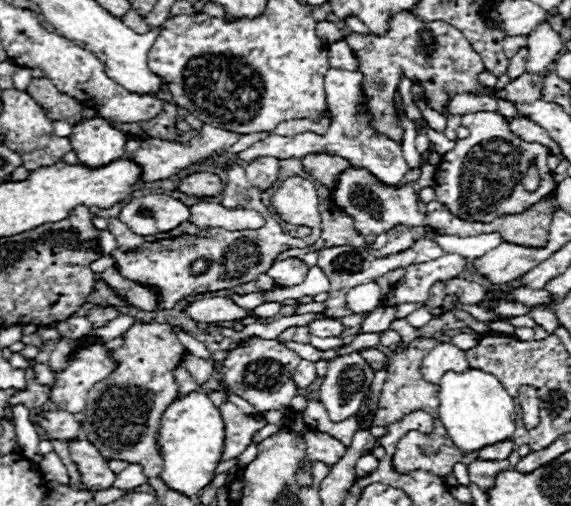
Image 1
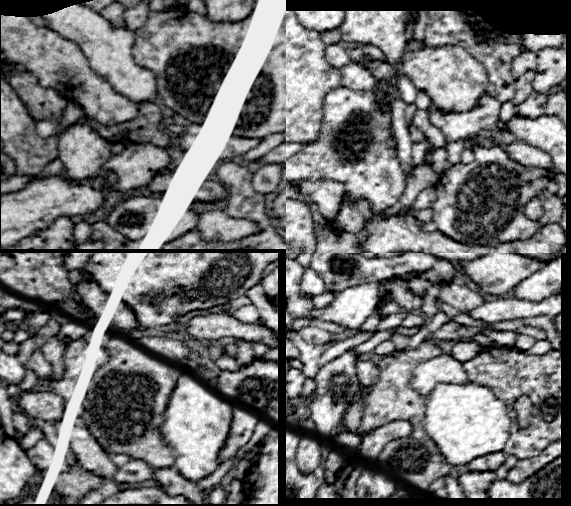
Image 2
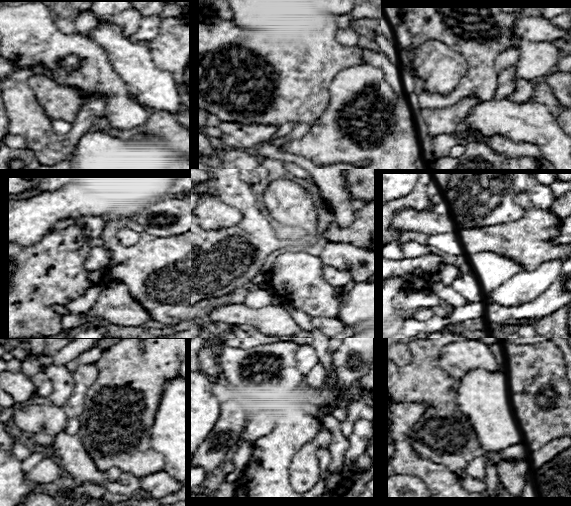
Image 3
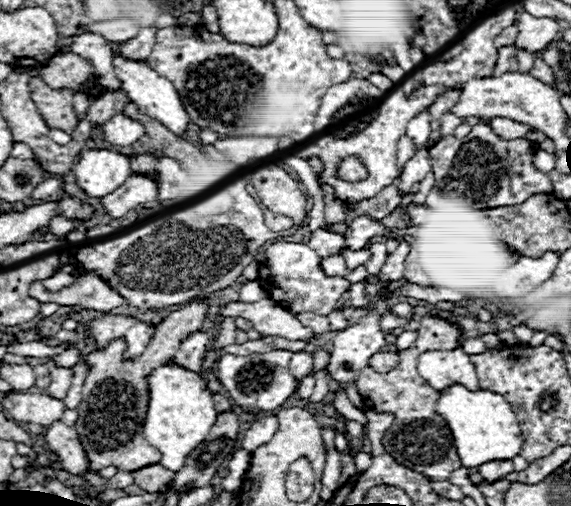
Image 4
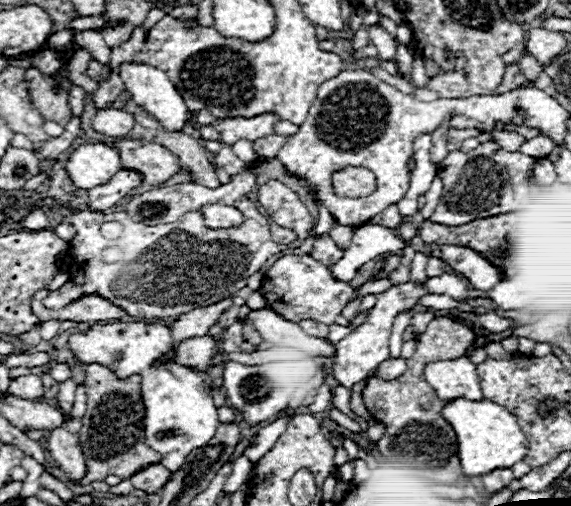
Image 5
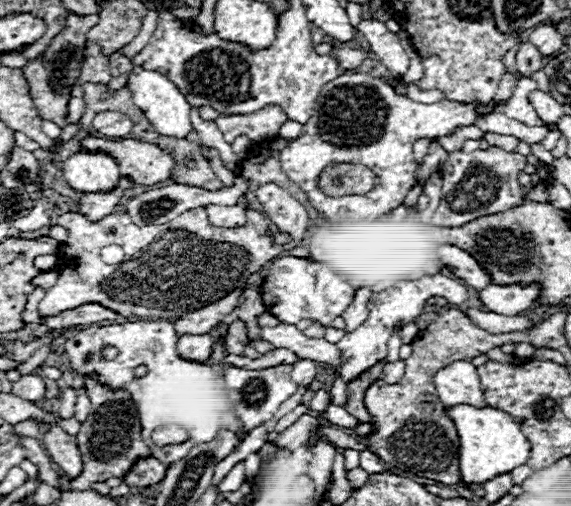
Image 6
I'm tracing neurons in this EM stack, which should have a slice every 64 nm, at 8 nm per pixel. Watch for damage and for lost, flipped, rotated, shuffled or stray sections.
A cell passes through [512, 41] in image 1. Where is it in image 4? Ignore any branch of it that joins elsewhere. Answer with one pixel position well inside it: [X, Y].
[509, 36]

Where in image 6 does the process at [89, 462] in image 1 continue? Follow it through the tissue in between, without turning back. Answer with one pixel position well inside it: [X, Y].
[62, 449]

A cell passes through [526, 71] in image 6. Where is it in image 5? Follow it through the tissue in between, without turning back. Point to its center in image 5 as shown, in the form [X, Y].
[528, 64]

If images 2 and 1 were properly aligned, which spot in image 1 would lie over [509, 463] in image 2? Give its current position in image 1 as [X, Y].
[519, 459]

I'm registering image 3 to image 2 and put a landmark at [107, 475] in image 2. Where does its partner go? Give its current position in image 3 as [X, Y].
[102, 485]

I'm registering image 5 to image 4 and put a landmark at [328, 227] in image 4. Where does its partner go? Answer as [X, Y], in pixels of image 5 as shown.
[335, 240]

